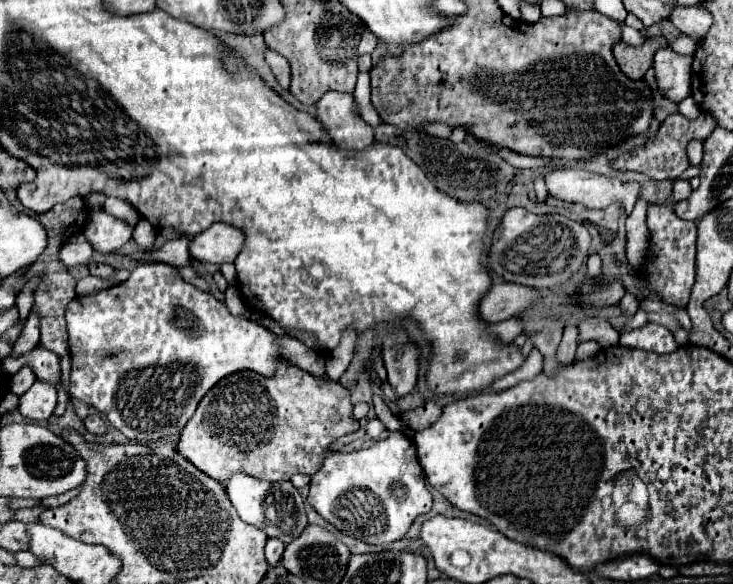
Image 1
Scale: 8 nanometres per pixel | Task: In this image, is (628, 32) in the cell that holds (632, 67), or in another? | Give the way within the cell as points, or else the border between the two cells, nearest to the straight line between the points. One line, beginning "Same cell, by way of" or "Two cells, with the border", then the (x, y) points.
Two cells, with the border (622, 40), (625, 43), (627, 43), (627, 45), (633, 47), (641, 47), (641, 45), (645, 43), (646, 38)

